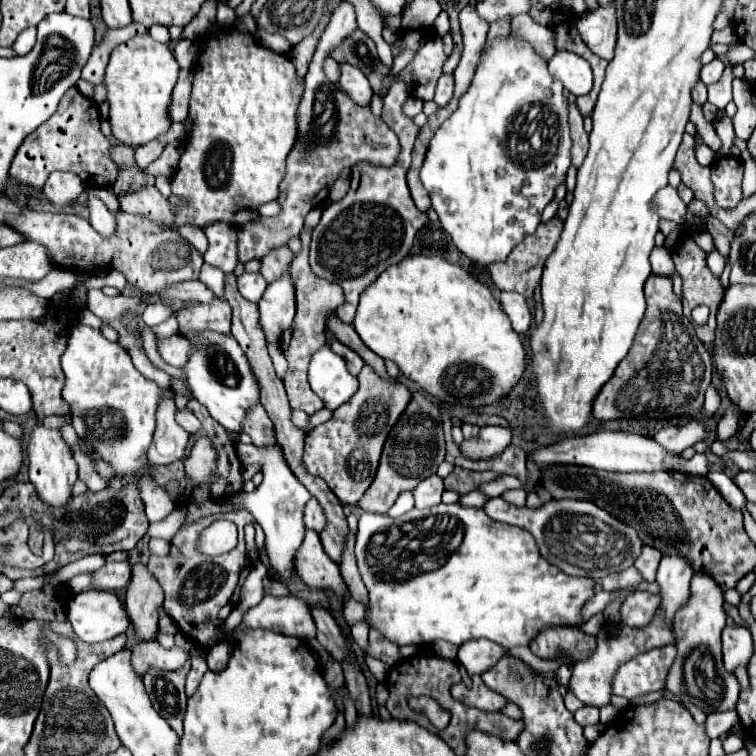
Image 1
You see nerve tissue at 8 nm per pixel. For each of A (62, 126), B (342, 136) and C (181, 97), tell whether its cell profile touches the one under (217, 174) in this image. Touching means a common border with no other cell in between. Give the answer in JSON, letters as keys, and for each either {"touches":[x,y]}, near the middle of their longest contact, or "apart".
{"A":"apart","B":{"touches":[296,138]},"C":{"touches":[191,91]}}

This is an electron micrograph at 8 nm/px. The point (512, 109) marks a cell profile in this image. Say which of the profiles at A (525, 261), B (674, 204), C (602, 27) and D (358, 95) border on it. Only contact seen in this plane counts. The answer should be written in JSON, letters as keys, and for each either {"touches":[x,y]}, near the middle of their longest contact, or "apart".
{"A":{"touches":[514,247]},"B":"apart","C":"apart","D":"apart"}

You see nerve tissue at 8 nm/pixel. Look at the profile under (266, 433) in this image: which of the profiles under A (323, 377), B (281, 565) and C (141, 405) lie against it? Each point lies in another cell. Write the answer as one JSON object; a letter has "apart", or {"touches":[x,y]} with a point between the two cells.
{"A":"apart","B":{"touches":[263,446]},"C":"apart"}

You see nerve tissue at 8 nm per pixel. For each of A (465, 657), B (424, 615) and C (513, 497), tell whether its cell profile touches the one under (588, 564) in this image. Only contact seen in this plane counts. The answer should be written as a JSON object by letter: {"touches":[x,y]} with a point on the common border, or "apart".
{"A":"apart","B":{"touches":[537,545]},"C":{"touches":[511,502]}}

